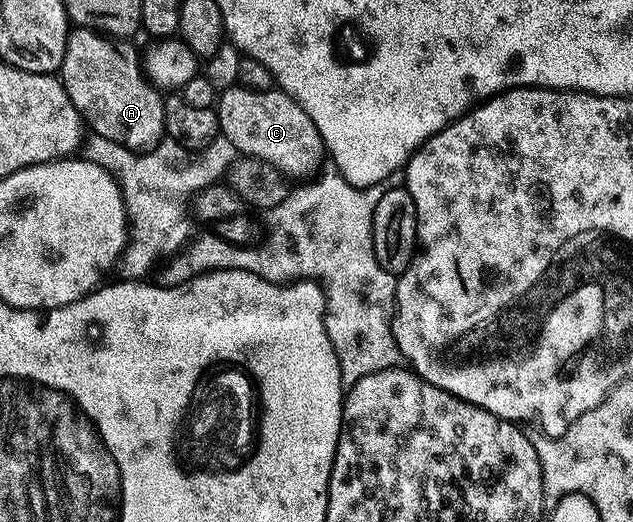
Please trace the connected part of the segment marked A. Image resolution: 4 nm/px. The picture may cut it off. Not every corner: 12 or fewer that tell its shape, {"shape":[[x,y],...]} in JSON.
{"shape":[[72,28],[61,80],[94,136],[146,151],[164,98],[130,40]]}

